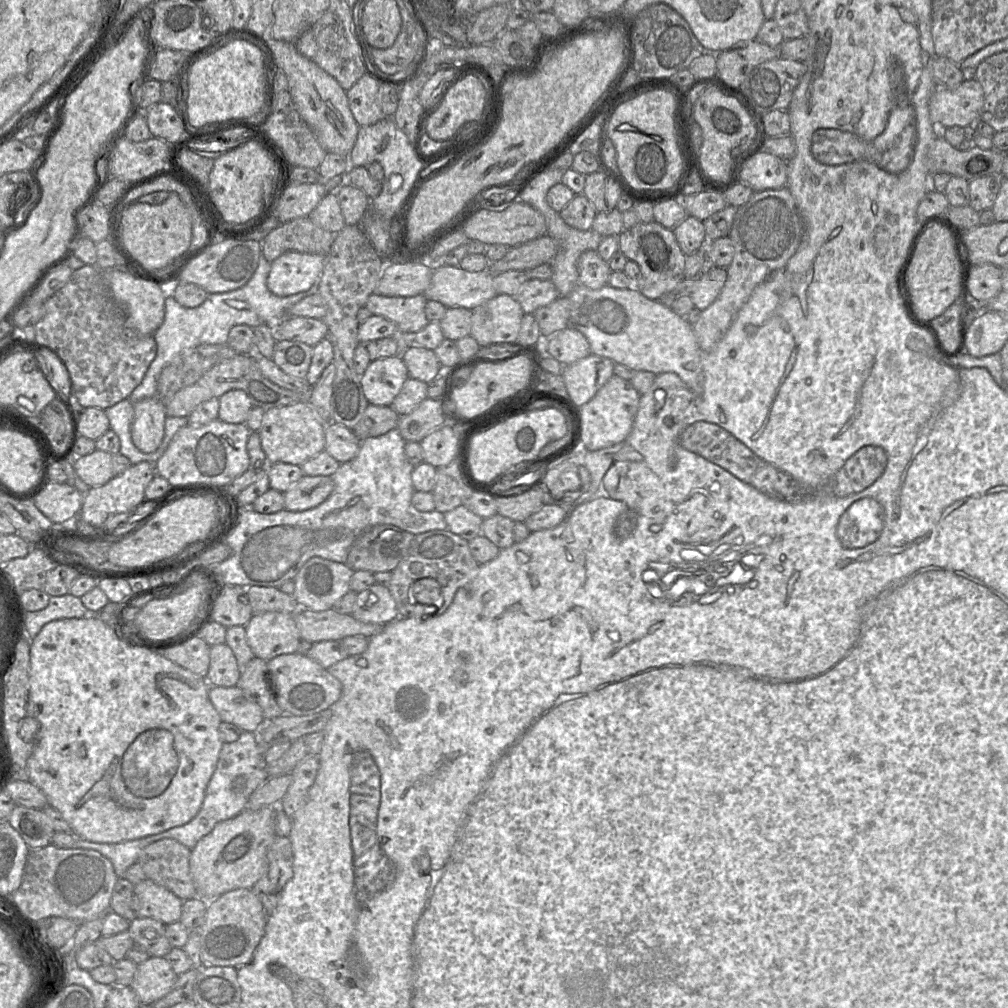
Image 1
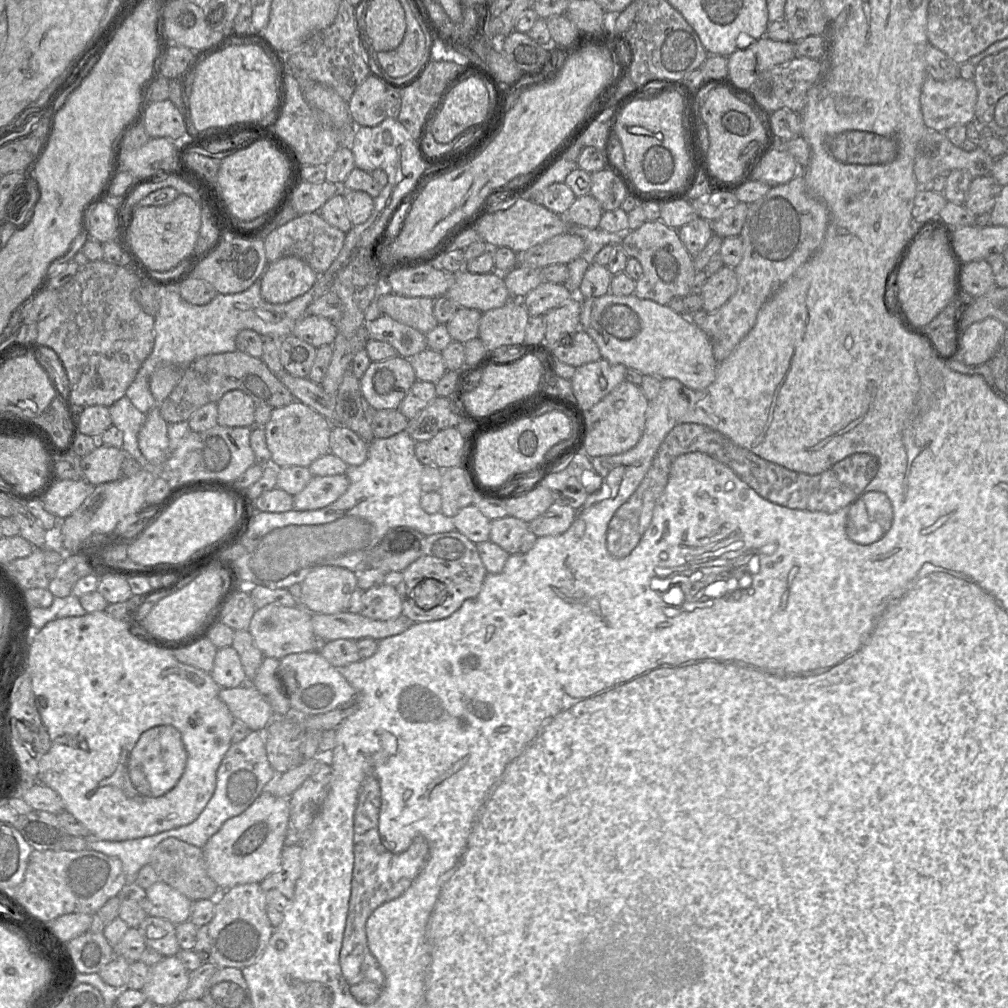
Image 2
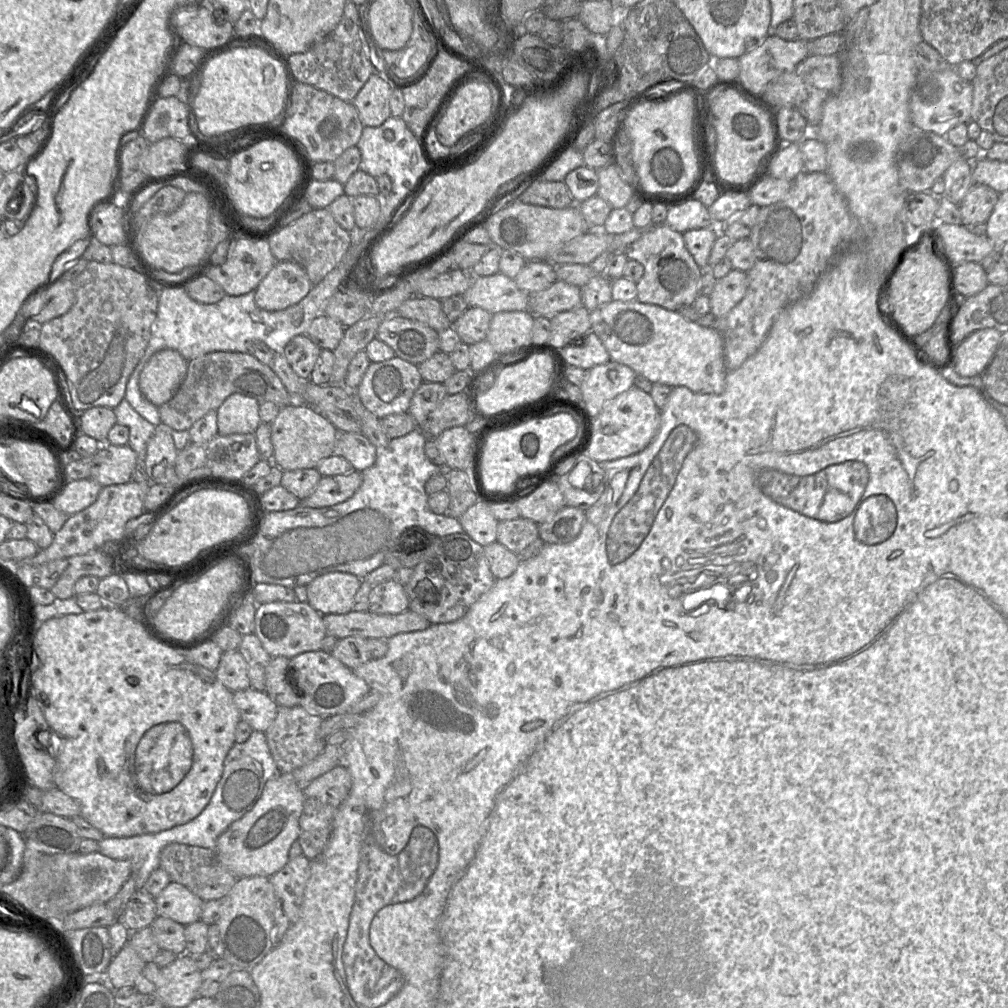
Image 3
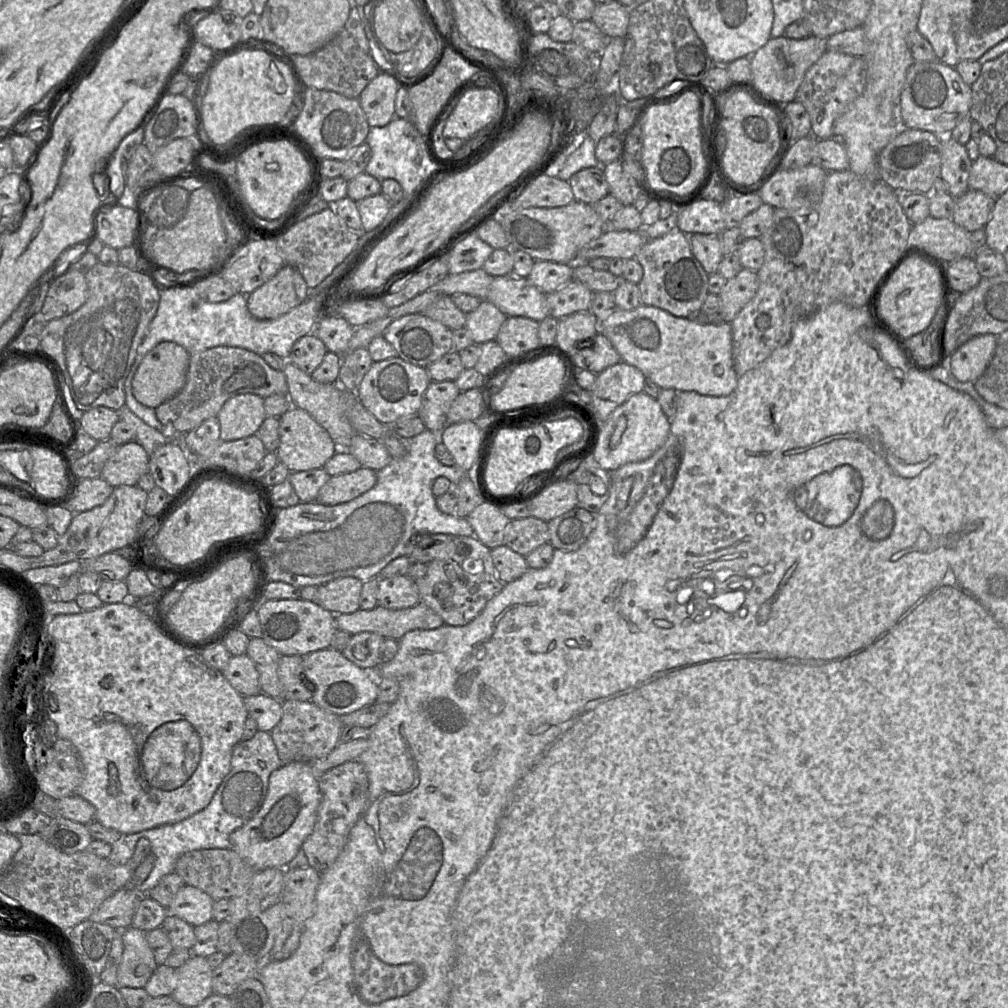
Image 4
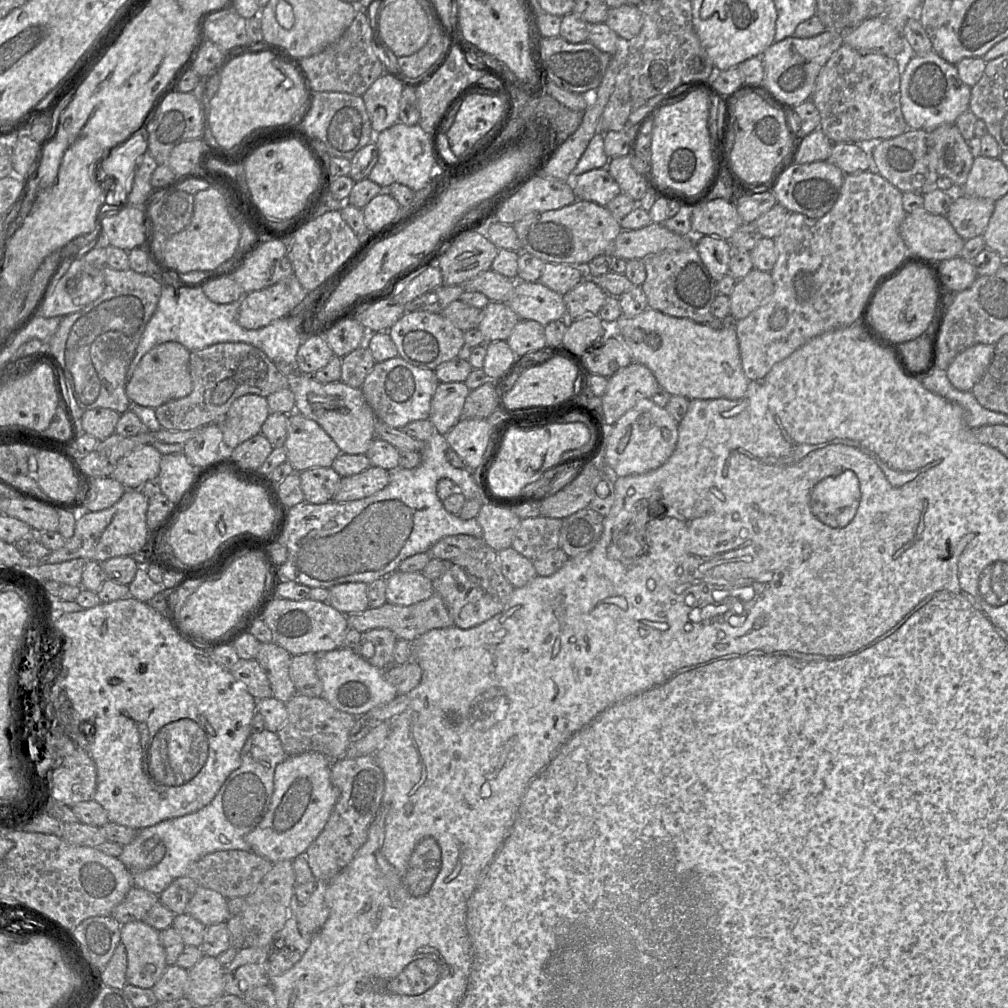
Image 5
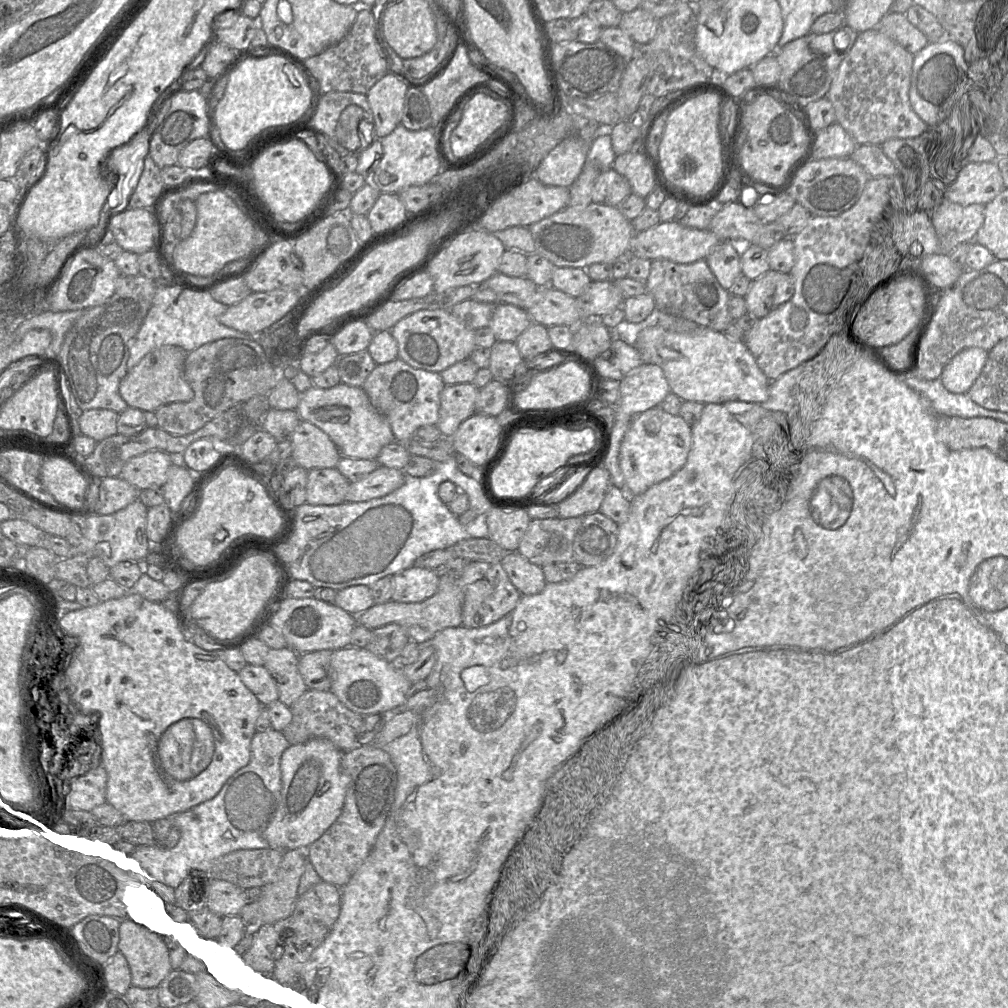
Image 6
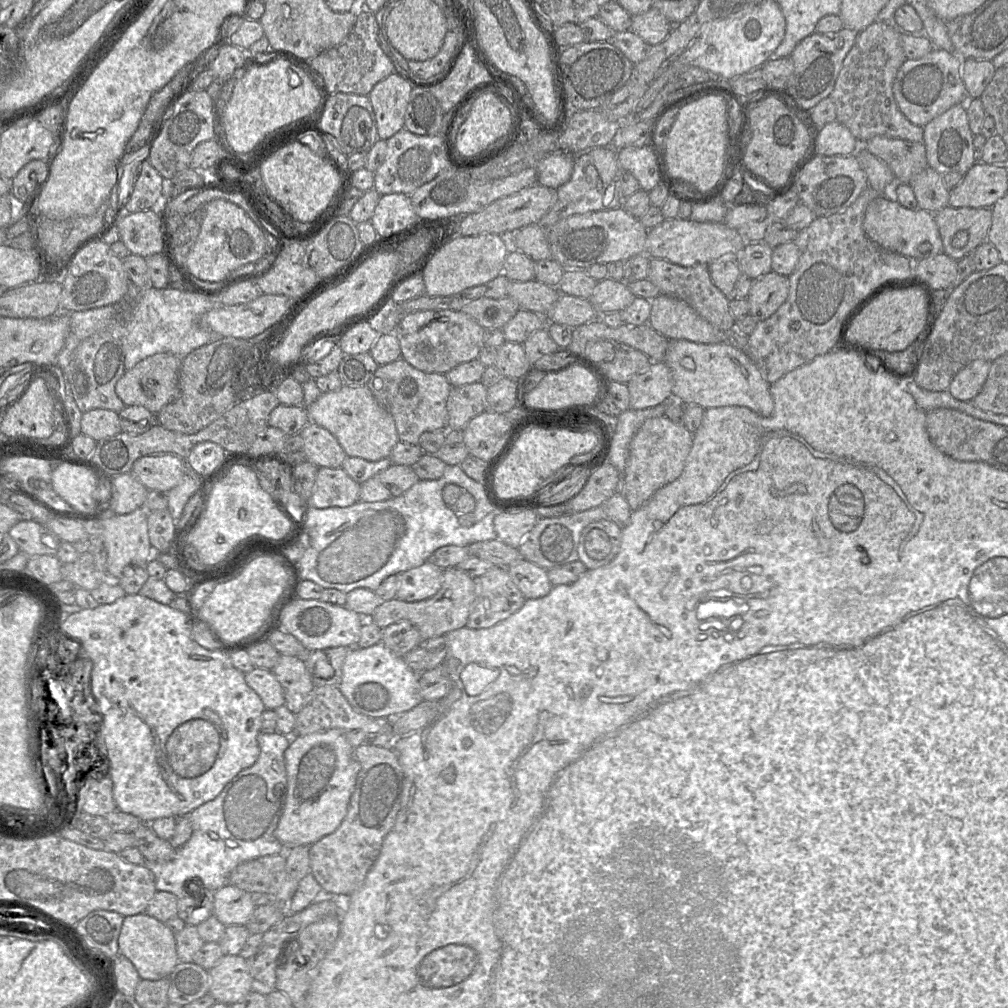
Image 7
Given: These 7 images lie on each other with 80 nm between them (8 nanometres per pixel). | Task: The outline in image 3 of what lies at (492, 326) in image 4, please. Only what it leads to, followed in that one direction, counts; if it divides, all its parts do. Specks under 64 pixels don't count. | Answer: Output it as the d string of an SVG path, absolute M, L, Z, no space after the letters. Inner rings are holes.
M469 307L452 327L463 343L472 345L486 339L492 315L483 308Z

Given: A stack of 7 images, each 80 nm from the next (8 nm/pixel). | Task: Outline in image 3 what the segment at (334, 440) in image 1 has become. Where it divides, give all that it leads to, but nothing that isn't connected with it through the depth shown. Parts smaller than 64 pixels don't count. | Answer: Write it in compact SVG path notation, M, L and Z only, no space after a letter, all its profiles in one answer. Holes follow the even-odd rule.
M340 432L336 453L346 458L354 470L362 472L375 463L377 448L362 433Z

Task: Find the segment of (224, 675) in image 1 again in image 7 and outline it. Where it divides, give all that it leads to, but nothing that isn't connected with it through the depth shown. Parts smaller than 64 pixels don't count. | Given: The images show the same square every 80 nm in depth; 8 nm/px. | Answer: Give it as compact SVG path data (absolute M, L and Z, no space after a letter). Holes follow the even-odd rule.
M255 667L244 673L246 683L259 695L266 709L285 704L284 690L271 670Z

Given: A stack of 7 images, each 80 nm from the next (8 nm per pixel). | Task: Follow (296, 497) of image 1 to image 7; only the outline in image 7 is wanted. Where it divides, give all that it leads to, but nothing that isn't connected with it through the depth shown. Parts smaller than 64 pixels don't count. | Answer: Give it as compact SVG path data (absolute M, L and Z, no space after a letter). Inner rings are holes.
M393 464L360 485L360 501L376 502L395 498L419 480L411 466Z

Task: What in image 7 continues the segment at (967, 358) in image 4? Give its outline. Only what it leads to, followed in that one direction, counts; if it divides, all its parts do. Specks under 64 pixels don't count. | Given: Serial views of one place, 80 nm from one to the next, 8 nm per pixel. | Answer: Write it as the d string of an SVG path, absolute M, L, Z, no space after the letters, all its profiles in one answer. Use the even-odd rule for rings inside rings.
M978 359L962 368L952 379L948 388L949 393L960 401L972 401L981 391L991 363L986 360Z

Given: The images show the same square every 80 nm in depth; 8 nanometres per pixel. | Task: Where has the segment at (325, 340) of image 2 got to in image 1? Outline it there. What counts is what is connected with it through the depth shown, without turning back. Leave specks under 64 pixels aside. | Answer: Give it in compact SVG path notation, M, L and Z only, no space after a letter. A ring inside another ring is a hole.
M289 317L273 329L274 338L278 340L300 341L314 347L328 337L328 328L321 319L309 317Z

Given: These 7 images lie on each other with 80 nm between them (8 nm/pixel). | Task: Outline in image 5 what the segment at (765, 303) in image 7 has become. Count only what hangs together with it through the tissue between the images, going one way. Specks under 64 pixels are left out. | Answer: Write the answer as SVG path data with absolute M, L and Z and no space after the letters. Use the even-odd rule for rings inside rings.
M752 269L737 281L730 299L731 316L736 320L746 318L773 293L774 284L769 272Z

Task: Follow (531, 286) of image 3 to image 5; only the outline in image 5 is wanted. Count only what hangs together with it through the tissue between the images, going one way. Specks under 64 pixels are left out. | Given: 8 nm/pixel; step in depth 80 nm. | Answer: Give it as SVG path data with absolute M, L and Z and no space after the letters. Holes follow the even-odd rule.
M545 262L538 282L563 295L585 278L584 269L577 265Z

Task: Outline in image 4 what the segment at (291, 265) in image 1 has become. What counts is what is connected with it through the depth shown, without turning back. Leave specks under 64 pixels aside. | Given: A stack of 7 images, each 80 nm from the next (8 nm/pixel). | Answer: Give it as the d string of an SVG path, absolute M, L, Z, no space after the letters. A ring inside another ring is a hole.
M290 265L282 267L269 281L247 296L247 308L258 320L276 319L300 305L309 296L309 288L300 272Z

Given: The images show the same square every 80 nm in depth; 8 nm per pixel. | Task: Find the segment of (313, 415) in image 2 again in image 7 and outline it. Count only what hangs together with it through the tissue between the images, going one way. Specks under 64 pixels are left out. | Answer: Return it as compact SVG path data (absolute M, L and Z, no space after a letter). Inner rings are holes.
M309 422L300 432L307 461L317 467L340 468L347 457L335 436L324 427Z

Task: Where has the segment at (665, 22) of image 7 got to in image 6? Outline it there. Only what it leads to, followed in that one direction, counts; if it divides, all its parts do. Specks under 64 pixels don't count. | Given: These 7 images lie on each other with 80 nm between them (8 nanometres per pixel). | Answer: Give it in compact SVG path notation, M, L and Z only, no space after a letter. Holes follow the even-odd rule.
M641 7L622 13L619 28L637 45L649 43L656 35L659 20Z

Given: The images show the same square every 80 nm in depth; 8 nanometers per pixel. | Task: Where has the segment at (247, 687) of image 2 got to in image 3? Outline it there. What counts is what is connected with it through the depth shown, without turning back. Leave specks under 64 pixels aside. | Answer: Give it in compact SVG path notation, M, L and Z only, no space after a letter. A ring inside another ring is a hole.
M252 687L233 692L233 701L241 719L255 731L265 732L278 713L278 706L269 695Z

